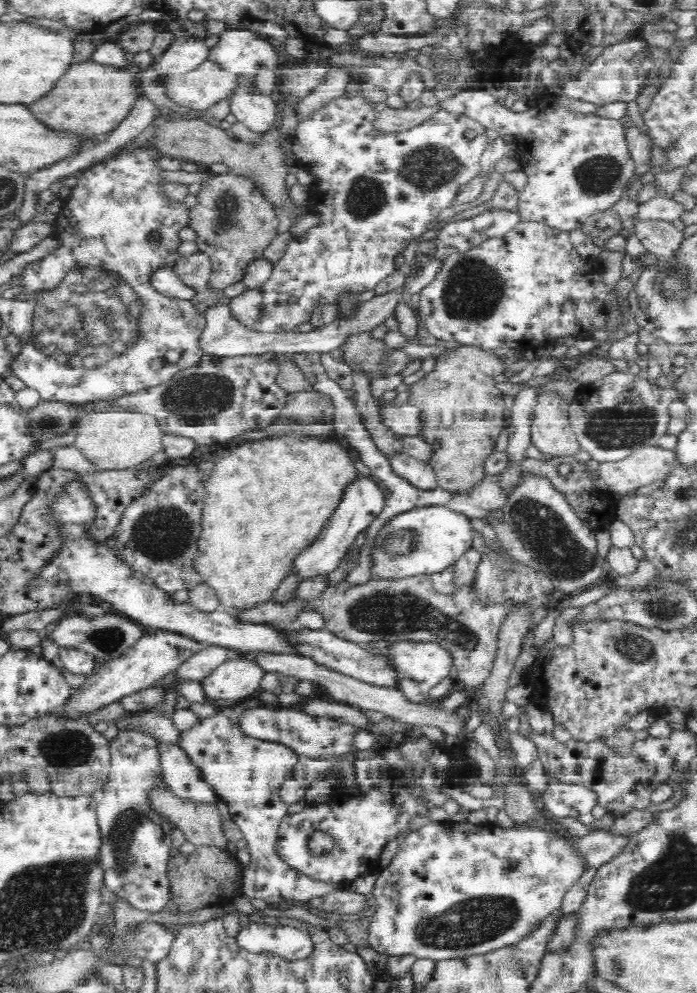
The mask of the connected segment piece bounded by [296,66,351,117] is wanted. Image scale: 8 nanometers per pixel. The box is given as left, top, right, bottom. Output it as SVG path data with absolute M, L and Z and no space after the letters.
M334 66L324 82L300 100L296 107L297 116L306 116L314 112L314 108L318 108L320 104L332 100L333 97L342 96L346 92L346 85L351 82L349 69L347 66Z

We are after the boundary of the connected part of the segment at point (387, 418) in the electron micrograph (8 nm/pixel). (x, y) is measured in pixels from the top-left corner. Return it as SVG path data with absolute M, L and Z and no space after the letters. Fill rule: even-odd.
M386 403L380 410L381 424L398 438L419 434L419 413L414 406L406 403L402 406L392 406Z

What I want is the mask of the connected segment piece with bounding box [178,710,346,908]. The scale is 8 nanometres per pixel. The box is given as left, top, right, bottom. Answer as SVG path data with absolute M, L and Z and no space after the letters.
M223 710L208 718L199 717L196 724L179 731L178 746L186 753L190 763L196 767L200 779L212 787L219 801L226 802L229 816L242 831L241 846L250 856L250 863L243 870L242 892L244 895L250 899L263 900L269 906L276 908L308 907L312 900L330 896L346 887L343 882L321 882L296 873L279 858L278 852L276 852L278 826L280 826L282 818L289 814L289 803L284 802L283 797L280 796L280 789L300 760L300 757L291 748L280 743L253 739L244 735L237 723L226 717Z

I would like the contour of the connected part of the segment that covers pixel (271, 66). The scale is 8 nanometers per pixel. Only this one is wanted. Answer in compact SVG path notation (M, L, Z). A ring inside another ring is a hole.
M240 27L238 29L224 31L220 35L220 41L211 49L209 60L221 64L226 70L239 75L258 76L262 70L278 70L278 52L276 48L265 40L264 36Z

